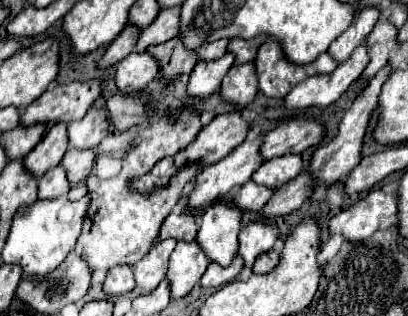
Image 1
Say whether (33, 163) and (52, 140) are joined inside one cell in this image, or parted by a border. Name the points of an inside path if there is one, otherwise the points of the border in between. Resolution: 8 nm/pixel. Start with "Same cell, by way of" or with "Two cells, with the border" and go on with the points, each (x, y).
Same cell, by way of (40, 152)

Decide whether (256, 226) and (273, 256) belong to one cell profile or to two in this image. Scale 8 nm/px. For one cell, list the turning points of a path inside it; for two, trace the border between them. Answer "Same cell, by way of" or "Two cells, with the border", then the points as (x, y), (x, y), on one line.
Two cells, with the border (253, 270), (255, 263), (258, 261), (258, 258), (260, 256), (263, 256), (263, 253), (268, 253), (269, 251), (271, 251), (271, 249), (273, 249)

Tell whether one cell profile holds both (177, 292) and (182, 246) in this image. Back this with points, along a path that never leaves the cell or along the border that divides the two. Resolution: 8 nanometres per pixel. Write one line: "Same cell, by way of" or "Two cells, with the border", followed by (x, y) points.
Same cell, by way of (181, 269)

